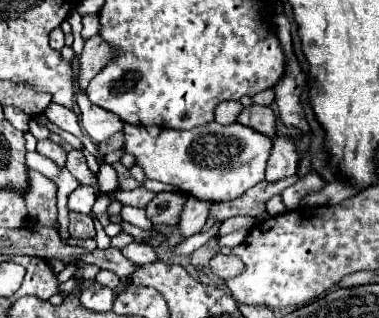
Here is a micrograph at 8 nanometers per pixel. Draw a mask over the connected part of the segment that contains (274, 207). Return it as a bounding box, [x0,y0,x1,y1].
[266,195,286,217]

